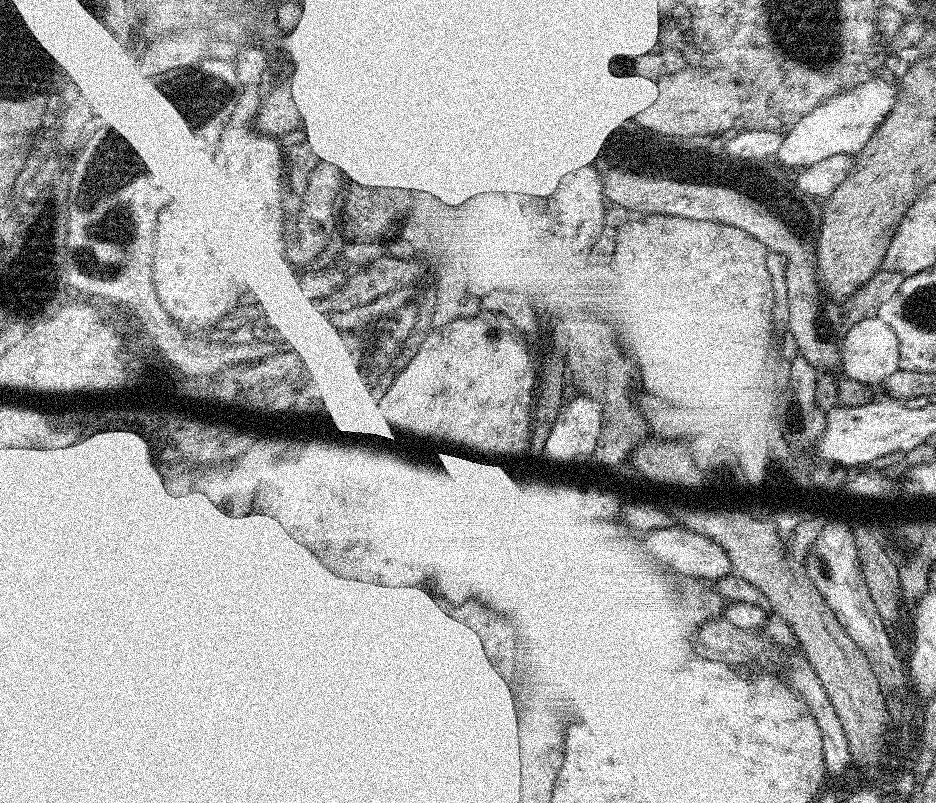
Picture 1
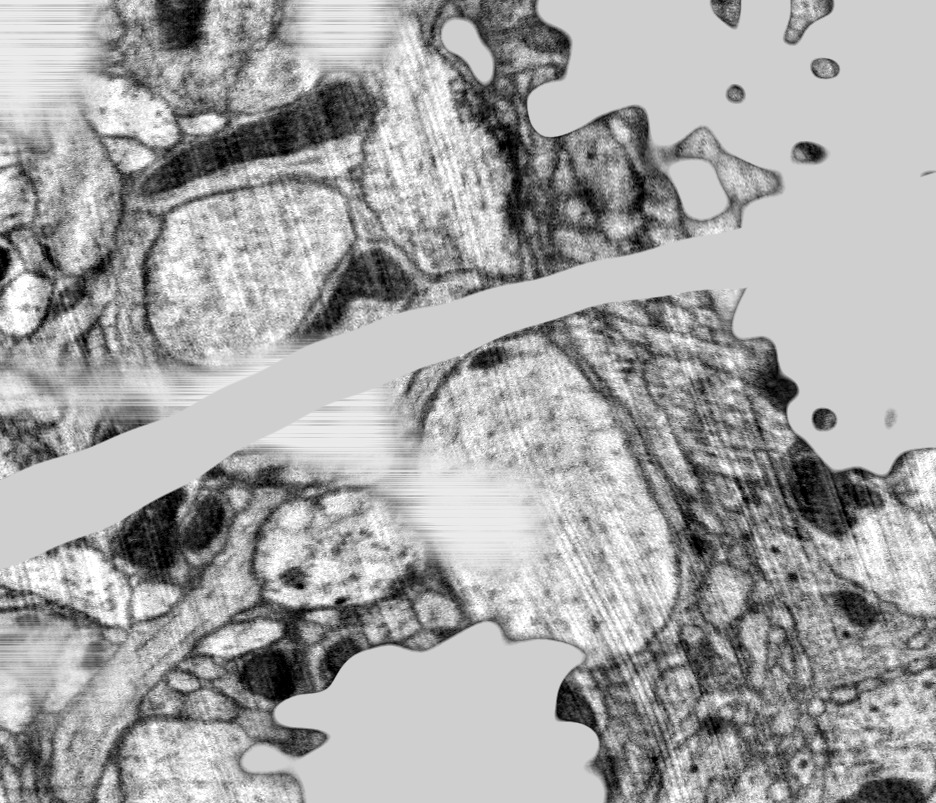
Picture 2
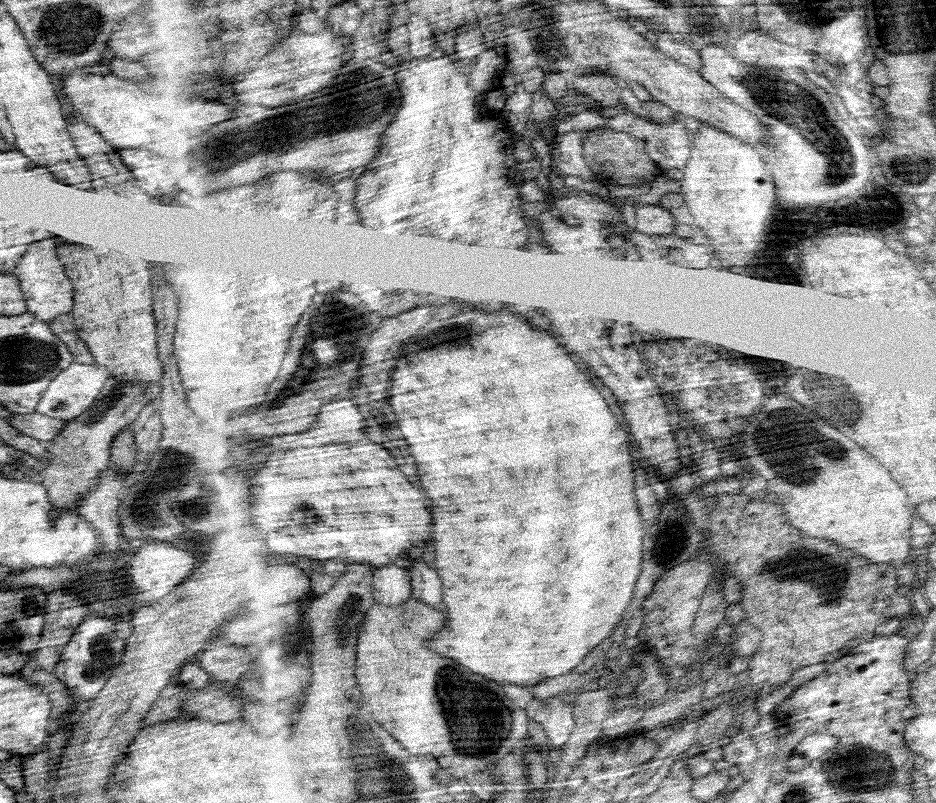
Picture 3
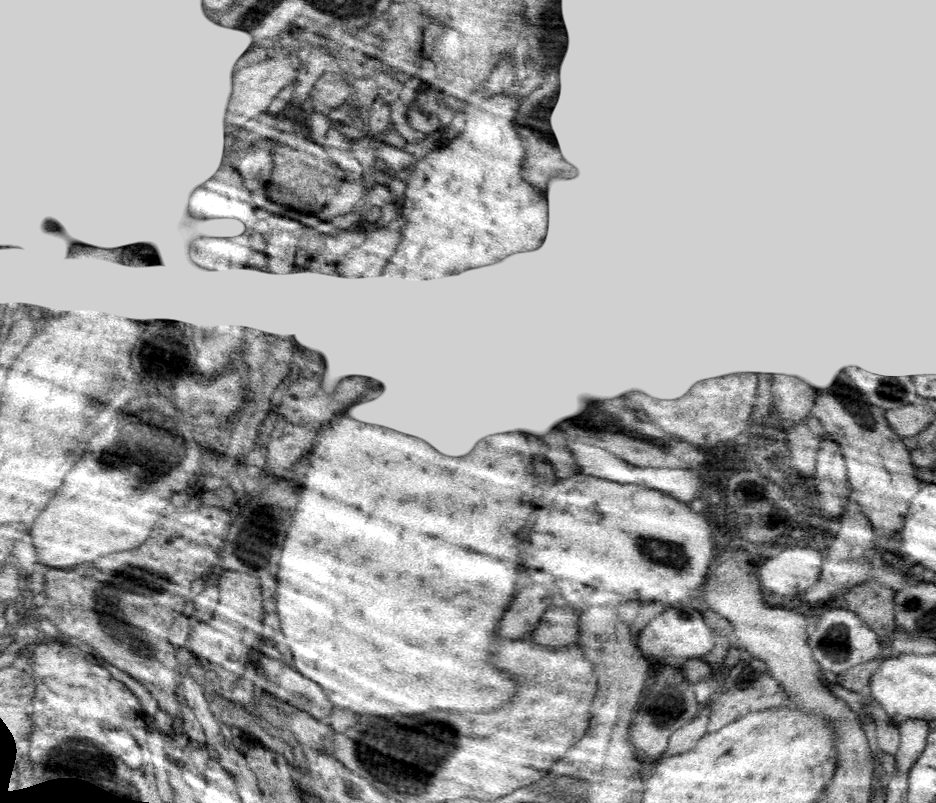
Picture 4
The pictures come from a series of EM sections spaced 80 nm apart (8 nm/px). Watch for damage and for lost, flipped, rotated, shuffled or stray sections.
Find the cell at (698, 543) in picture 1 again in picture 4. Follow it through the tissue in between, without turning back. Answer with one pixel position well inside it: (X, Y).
(679, 632)

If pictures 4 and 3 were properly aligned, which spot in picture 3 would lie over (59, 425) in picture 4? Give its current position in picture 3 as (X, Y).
(876, 420)

